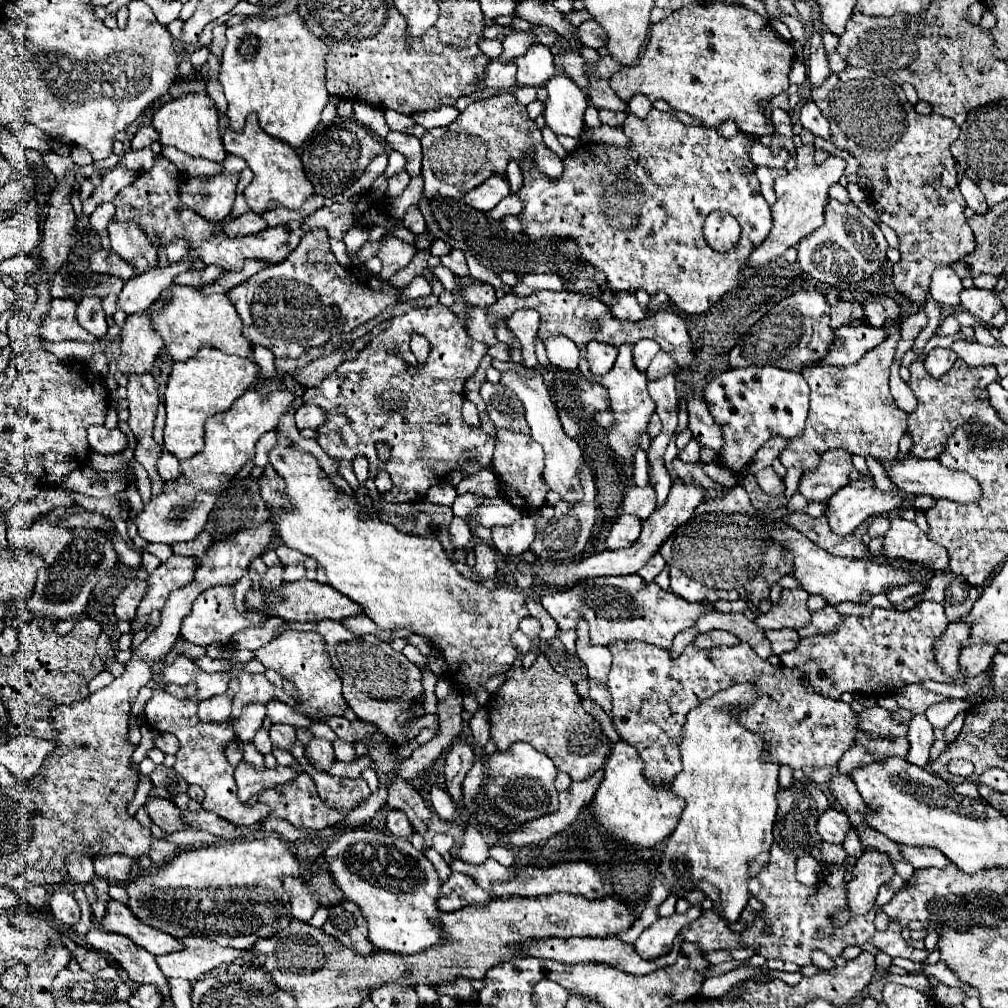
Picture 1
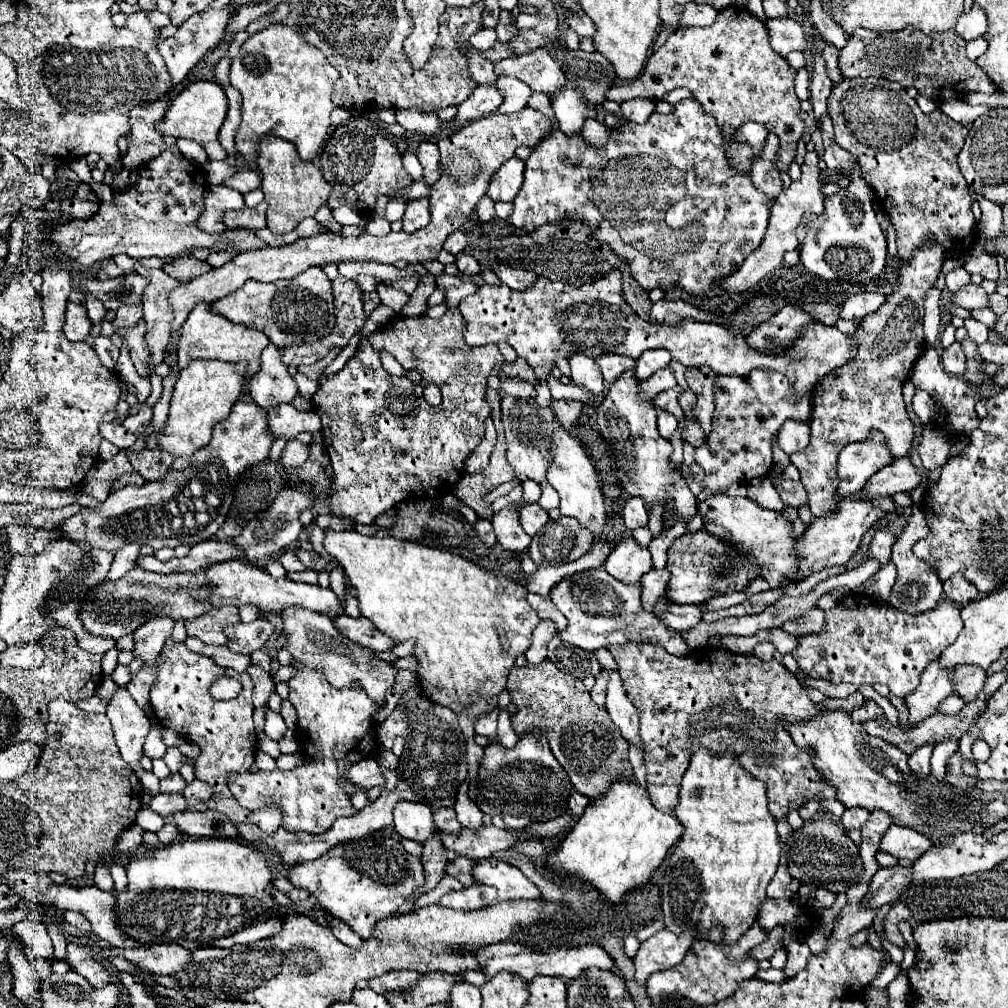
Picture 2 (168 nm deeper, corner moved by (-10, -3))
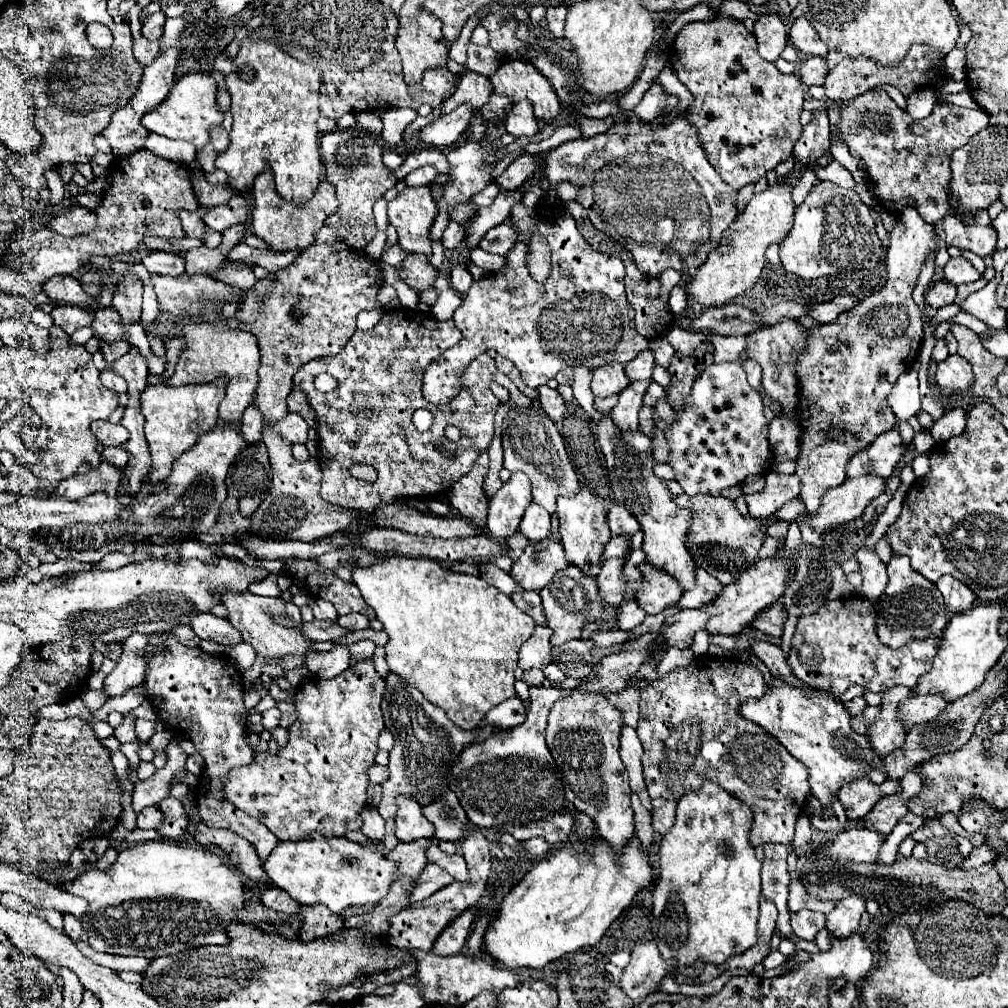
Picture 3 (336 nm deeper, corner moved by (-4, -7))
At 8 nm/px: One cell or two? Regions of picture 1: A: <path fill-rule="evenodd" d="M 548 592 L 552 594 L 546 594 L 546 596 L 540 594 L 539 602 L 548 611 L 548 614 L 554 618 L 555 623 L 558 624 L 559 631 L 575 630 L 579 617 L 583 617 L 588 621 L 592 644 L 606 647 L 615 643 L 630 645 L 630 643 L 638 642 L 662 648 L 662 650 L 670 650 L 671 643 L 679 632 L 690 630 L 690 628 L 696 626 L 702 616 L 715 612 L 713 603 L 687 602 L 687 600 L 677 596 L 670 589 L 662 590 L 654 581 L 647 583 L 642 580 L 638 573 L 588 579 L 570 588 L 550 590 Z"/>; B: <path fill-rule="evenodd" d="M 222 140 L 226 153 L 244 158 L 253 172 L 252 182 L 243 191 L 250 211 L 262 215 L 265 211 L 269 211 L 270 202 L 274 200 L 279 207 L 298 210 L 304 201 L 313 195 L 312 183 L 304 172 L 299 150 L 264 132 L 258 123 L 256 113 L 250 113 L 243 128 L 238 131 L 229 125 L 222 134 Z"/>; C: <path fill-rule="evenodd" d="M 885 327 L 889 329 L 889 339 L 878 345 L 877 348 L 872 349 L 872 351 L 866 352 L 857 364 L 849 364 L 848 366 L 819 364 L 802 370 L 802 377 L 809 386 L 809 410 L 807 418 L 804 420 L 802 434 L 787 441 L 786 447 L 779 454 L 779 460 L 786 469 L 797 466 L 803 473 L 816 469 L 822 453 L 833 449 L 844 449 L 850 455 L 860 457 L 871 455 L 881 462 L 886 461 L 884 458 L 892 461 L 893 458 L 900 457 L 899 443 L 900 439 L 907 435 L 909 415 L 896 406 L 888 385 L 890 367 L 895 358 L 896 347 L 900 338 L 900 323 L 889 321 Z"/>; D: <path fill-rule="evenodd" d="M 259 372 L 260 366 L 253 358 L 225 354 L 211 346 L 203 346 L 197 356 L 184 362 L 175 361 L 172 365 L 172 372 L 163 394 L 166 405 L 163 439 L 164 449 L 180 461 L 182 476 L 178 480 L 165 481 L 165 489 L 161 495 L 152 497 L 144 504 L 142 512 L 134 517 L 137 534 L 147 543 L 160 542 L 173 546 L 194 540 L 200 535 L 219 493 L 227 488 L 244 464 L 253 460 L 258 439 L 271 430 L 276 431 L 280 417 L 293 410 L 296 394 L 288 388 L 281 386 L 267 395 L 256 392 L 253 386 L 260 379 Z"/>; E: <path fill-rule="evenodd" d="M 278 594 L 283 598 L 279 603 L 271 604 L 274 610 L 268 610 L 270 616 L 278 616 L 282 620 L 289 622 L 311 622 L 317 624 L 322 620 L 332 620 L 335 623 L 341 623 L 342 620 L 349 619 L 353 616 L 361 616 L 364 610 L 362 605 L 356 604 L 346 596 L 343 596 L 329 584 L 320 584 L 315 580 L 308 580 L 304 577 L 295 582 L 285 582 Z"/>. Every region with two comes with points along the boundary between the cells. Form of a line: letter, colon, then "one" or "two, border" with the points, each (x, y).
A: one
B: one
C: one
D: two, border (252, 387), (243, 393), (228, 409), (214, 413), (205, 421), (202, 449), (180, 461)
E: one

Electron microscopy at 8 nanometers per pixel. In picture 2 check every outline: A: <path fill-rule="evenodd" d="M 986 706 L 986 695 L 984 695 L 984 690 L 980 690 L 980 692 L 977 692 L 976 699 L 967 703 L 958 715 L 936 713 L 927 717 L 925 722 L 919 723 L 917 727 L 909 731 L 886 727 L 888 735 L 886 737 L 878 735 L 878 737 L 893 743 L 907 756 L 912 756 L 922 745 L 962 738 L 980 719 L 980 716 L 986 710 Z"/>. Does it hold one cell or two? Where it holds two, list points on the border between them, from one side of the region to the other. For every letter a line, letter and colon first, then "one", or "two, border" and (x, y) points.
A: one

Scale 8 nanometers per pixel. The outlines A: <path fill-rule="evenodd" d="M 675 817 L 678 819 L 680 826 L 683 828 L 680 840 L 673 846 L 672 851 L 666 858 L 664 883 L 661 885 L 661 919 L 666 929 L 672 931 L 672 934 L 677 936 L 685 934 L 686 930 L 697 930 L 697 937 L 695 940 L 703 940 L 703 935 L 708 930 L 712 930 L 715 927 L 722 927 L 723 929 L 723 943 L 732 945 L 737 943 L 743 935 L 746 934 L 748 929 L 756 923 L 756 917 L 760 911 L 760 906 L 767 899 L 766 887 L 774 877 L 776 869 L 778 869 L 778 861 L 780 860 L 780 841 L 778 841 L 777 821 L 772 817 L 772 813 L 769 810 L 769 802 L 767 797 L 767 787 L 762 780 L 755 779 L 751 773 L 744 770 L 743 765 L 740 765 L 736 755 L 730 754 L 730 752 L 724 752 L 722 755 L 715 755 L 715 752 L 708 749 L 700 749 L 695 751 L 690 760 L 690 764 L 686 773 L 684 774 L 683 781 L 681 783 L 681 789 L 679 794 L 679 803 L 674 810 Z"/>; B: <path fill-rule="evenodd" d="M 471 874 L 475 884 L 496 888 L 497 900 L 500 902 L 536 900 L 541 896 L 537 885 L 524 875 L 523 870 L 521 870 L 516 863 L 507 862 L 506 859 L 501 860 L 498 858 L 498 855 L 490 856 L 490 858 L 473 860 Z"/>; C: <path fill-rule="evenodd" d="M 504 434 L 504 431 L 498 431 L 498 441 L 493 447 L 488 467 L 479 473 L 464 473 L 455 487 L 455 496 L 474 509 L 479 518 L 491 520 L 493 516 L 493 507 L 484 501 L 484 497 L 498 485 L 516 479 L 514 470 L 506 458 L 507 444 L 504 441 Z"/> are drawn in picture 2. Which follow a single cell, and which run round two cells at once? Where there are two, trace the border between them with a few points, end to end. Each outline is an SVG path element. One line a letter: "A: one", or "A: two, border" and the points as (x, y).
A: one
B: one
C: one

